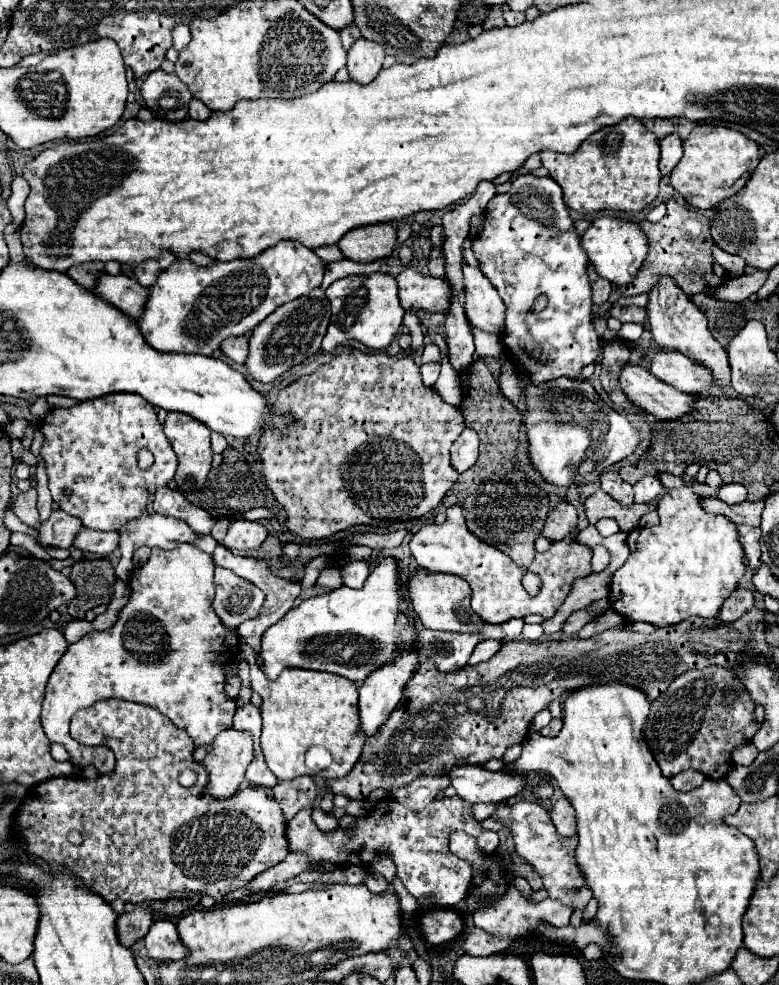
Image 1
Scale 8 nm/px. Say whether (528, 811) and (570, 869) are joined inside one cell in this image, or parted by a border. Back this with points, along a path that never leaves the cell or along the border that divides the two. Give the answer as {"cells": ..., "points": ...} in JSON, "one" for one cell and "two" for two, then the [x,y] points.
{"cells":"one","points":[[537,812],[536,825],[547,837],[544,848],[556,859]]}

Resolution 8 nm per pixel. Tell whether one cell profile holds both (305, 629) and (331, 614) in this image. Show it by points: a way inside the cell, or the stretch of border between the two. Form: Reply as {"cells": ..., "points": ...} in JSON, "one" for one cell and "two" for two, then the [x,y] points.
{"cells":"one","points":[[318,626]]}

